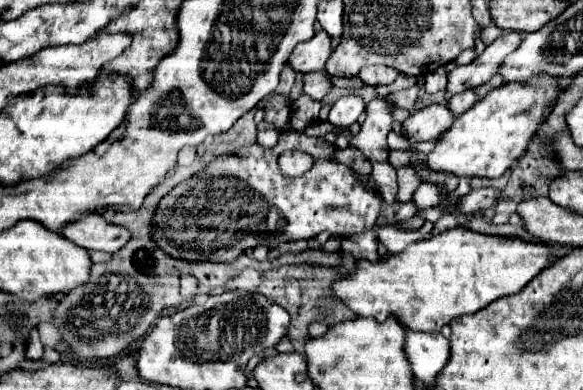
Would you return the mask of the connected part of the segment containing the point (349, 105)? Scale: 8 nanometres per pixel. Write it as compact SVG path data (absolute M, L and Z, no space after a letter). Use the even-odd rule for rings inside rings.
M347 95L341 97L329 111L329 123L335 127L349 127L357 121L357 117L363 113L365 103L359 95Z

